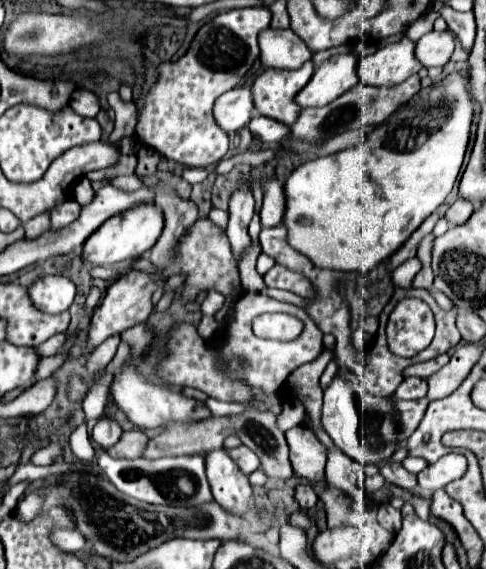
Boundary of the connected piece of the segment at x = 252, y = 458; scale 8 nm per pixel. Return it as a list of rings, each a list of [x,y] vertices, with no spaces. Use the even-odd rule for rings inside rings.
[[[238,446],[238,448],[234,448],[234,450],[228,450],[228,454],[232,456],[232,460],[236,460],[236,464],[240,466],[240,470],[242,470],[244,474],[252,474],[254,470],[260,468],[258,456],[256,456],[252,450],[248,450],[247,446]]]

